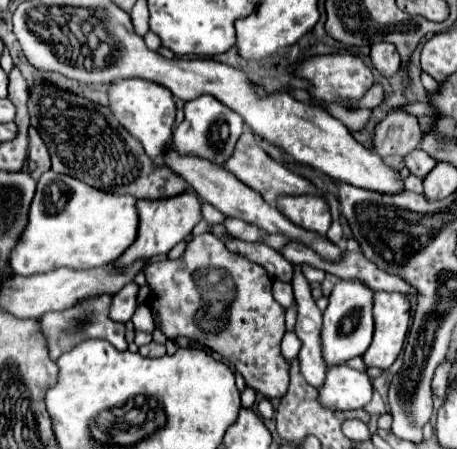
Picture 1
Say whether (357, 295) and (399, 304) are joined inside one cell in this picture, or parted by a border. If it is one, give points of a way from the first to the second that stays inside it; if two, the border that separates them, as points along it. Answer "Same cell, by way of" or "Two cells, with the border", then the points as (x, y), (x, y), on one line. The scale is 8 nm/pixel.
Two cells, with the border (363, 358), (364, 353), (368, 350), (368, 347), (372, 342), (373, 332), (375, 331), (375, 318), (373, 316), (372, 311), (373, 292)

